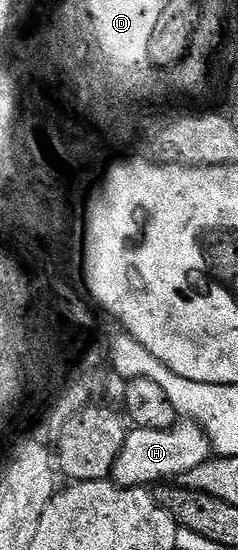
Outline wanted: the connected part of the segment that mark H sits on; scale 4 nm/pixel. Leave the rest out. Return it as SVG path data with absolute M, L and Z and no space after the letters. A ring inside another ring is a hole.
M177 422L173 428L166 430L146 430L145 428L133 427L124 437L124 445L114 462L110 479L119 488L148 488L159 485L161 482L171 481L168 480L171 476L173 478L185 476L187 472L193 472L194 469L207 464L209 460L213 459L213 456L212 444L203 428L198 424Z

